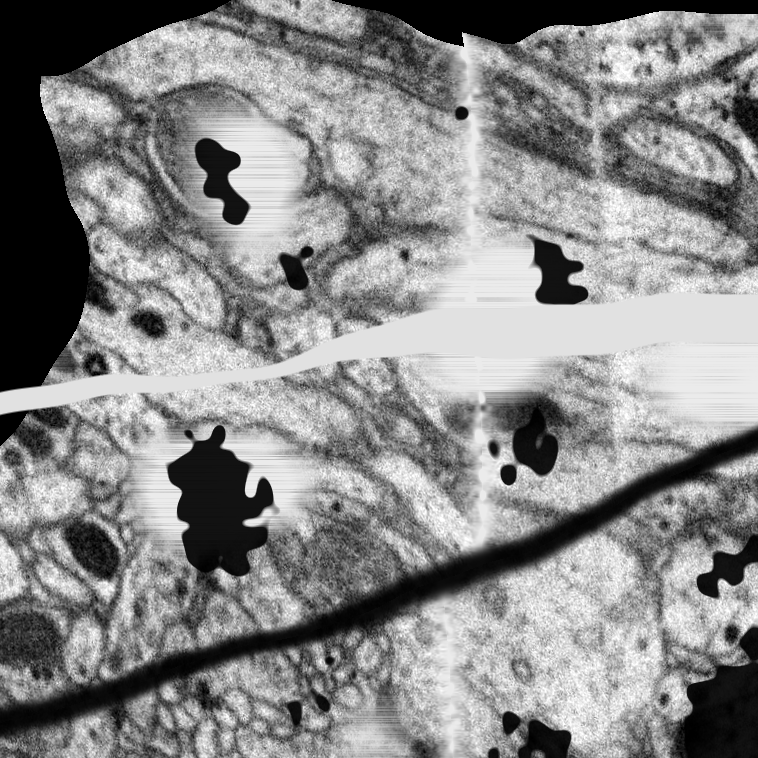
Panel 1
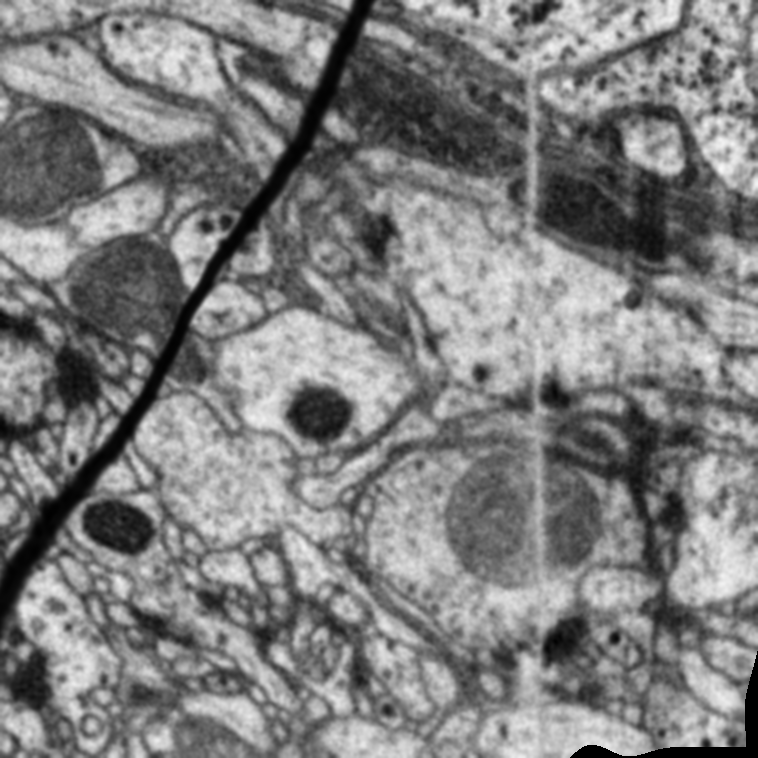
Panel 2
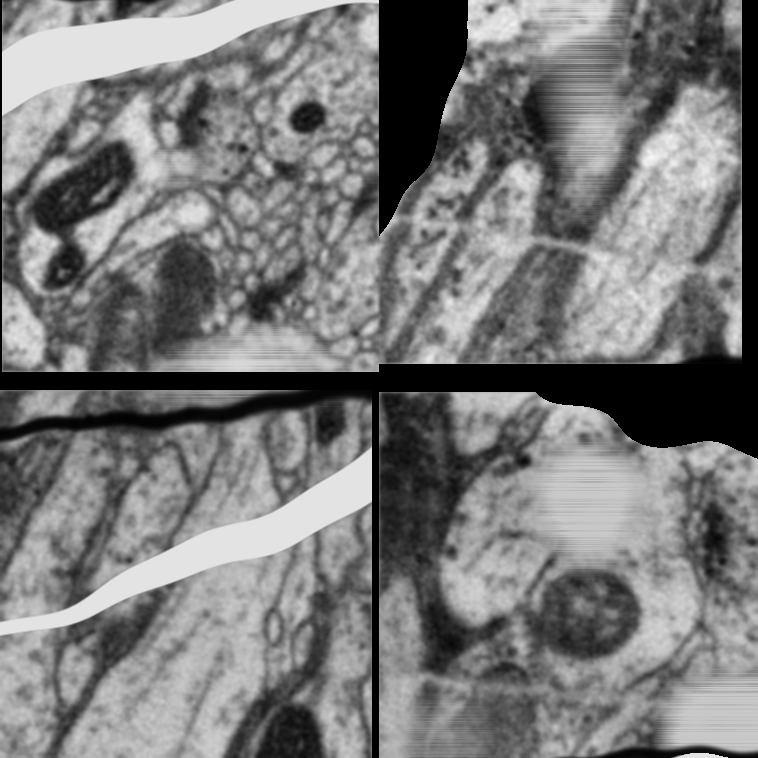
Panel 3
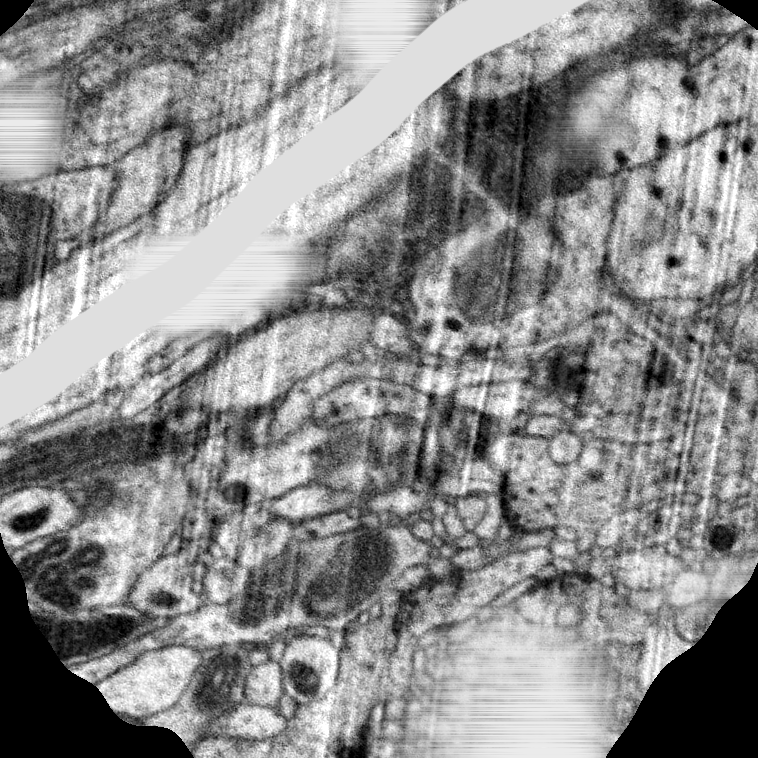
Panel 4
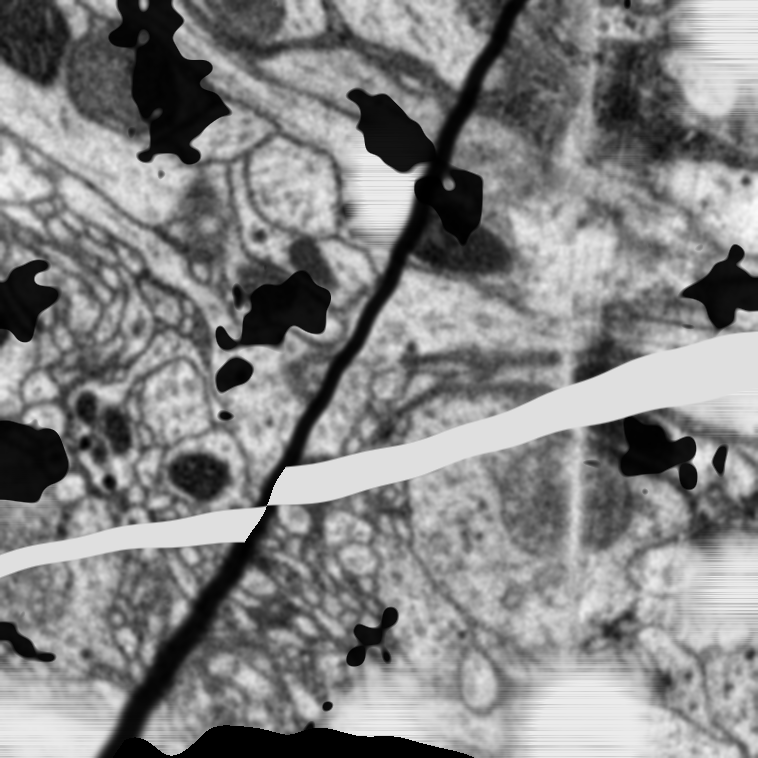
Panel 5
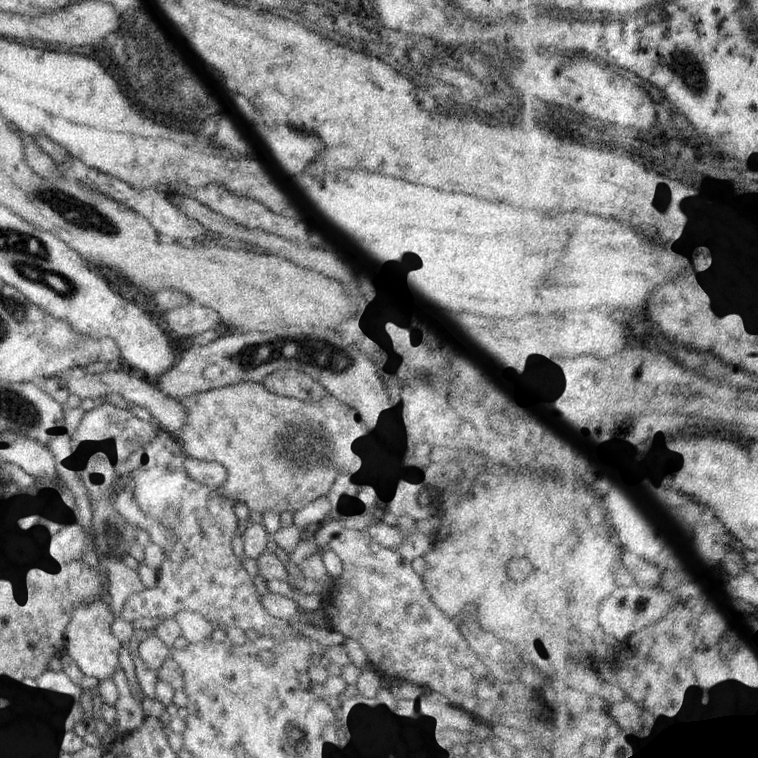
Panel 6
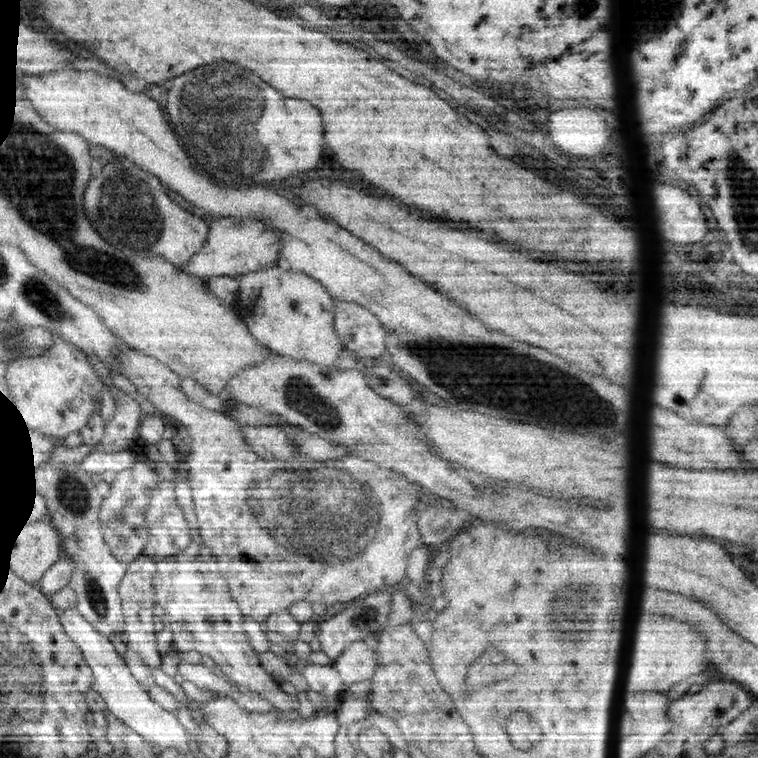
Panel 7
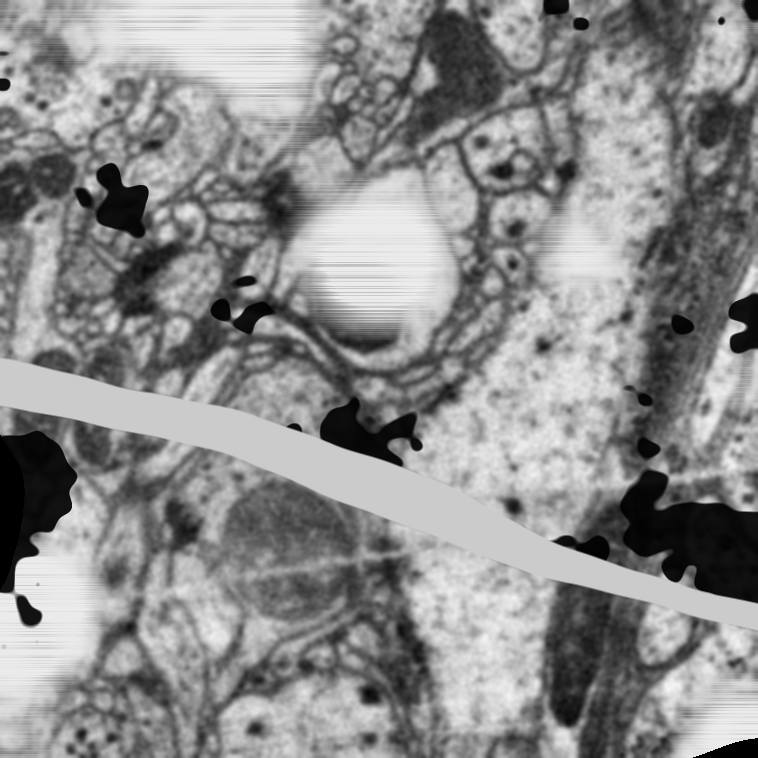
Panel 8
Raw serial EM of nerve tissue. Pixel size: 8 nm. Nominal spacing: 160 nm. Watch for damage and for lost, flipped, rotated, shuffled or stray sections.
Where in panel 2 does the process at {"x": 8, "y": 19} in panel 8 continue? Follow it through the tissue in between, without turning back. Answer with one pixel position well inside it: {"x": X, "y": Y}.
{"x": 73, "y": 657}

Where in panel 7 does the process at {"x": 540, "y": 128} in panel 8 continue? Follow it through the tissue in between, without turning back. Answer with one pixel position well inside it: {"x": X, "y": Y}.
{"x": 286, "y": 311}

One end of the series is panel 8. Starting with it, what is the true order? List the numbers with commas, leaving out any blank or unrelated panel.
8, 2, 5, 7, 1, 6, 4, 3

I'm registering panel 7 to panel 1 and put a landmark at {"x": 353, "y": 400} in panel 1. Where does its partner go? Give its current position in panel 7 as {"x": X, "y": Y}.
{"x": 350, "y": 359}

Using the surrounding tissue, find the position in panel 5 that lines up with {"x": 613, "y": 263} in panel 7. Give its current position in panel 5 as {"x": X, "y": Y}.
{"x": 559, "y": 119}

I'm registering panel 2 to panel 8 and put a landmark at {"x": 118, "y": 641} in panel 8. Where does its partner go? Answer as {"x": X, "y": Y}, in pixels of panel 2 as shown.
{"x": 582, "y": 699}

